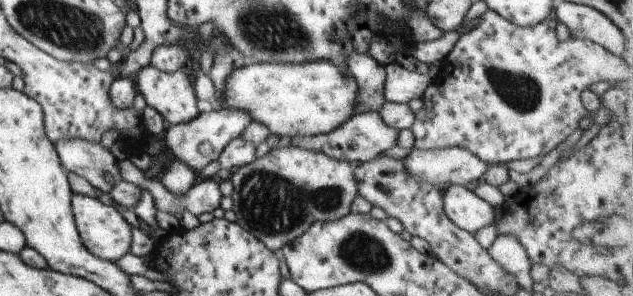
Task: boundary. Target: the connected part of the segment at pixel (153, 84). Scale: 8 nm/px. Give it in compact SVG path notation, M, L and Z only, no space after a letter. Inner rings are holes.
M147 65L136 71L133 81L135 92L160 114L166 126L187 122L199 114L193 88L181 71L163 72Z

